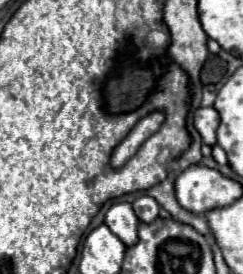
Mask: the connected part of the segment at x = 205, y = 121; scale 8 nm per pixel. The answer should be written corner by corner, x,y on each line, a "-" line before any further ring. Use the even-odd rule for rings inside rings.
204,107
194,113
194,127
202,135
202,141
206,145
216,145
216,125
220,125
220,115
214,107

